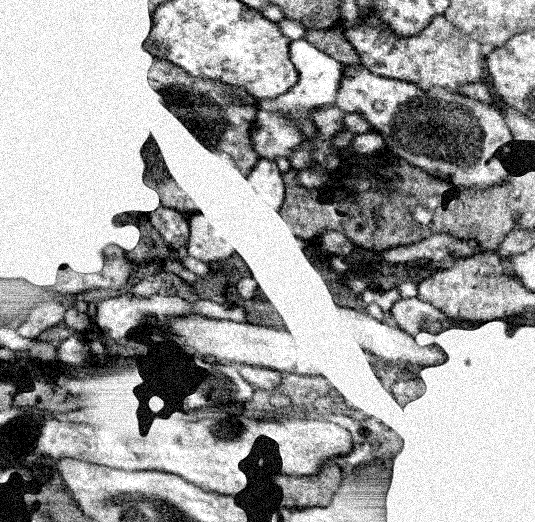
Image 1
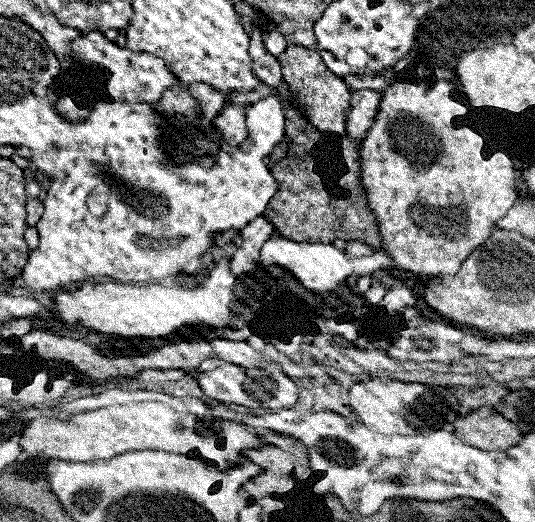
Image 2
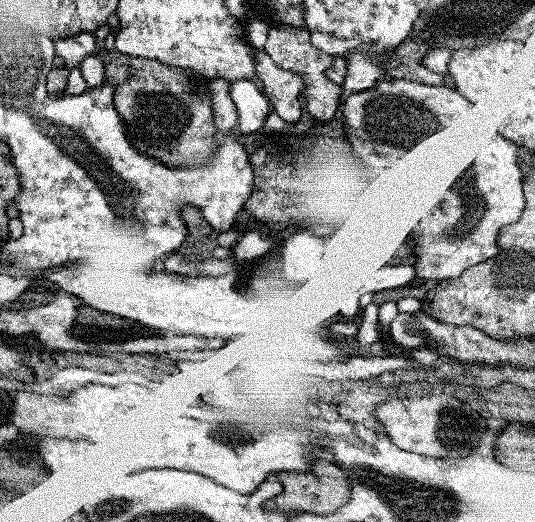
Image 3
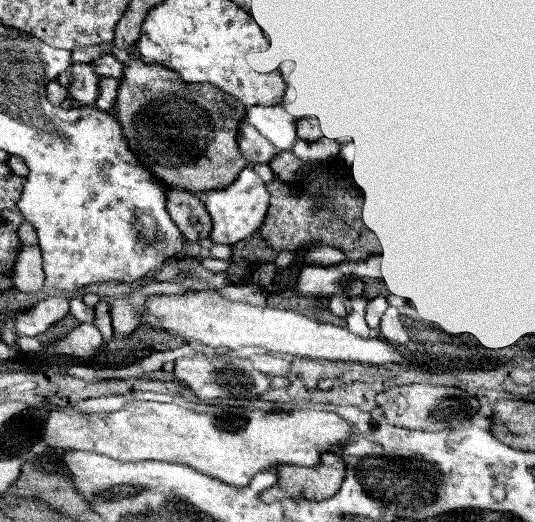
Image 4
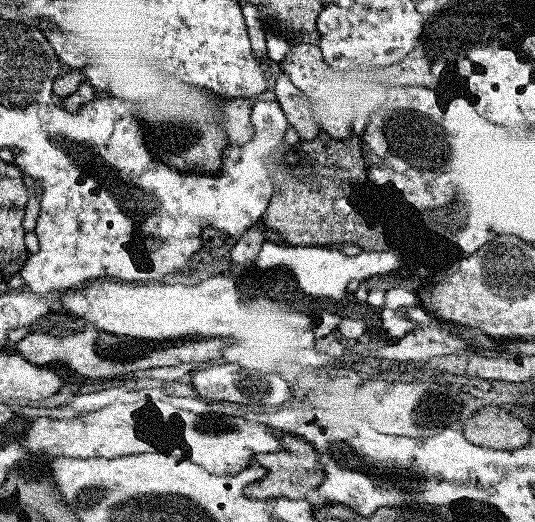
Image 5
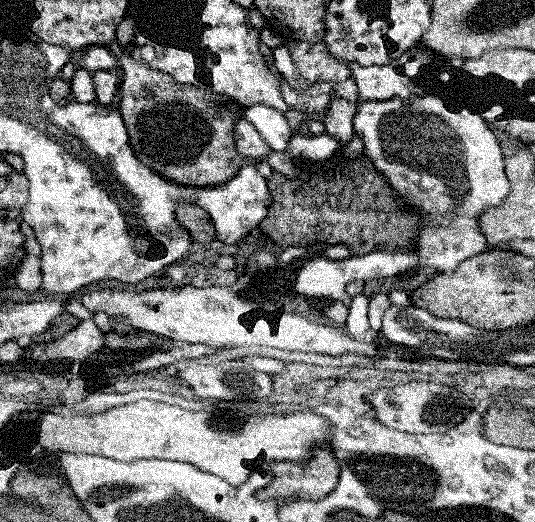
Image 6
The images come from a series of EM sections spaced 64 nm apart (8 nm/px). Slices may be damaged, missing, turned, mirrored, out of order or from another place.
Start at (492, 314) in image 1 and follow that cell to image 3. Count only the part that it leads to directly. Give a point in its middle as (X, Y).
(506, 295)

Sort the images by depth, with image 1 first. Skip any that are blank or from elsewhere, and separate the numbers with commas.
1, 4, 6, 3, 5, 2

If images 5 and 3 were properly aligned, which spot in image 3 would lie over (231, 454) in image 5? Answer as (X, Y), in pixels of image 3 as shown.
(244, 467)

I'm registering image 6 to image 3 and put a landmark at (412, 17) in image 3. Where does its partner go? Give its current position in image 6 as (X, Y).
(420, 25)

